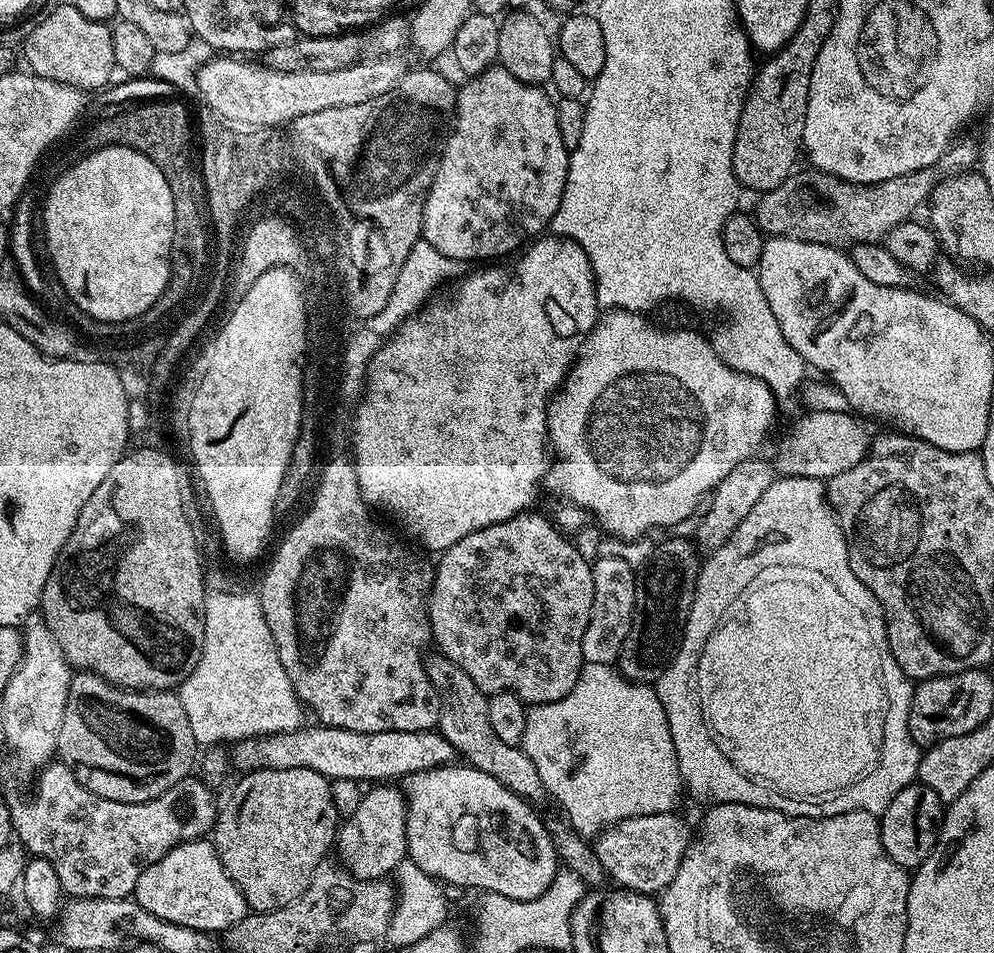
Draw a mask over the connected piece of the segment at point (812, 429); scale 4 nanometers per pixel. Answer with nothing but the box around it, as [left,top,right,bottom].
[779,411,870,482]

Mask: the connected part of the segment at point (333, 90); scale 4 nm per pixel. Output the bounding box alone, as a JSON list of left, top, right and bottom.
[197,54,406,130]

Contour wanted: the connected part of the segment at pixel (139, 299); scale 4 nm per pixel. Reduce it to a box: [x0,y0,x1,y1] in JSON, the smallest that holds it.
[42,144,174,326]

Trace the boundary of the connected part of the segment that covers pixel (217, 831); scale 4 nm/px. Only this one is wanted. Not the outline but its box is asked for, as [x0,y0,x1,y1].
[214,768,338,913]

